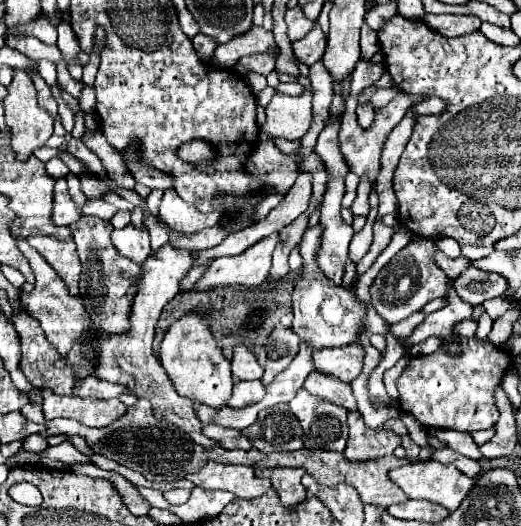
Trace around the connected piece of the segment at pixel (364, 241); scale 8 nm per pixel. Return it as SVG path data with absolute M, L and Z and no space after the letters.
M373 208L371 214L367 216L367 224L363 226L363 230L361 230L359 234L355 234L355 240L353 240L353 258L351 258L351 260L355 260L355 262L359 262L361 256L365 256L367 248L371 246L371 228L373 228L375 216L377 216L377 212L375 212L375 208Z

